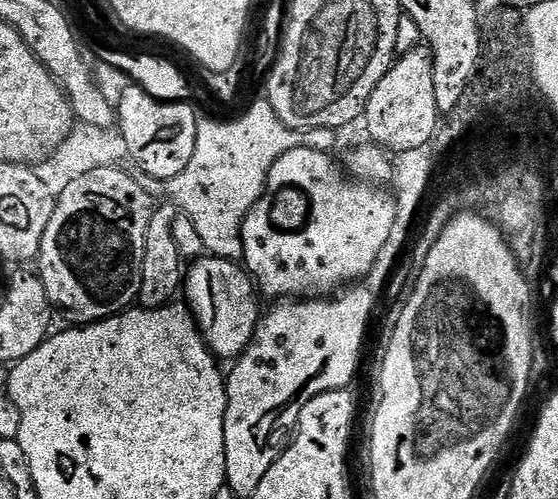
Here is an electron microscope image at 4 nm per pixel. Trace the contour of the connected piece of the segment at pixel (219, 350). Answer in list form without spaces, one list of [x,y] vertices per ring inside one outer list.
[[[206,255],[188,265],[183,276],[183,296],[186,296],[187,307],[197,319],[197,328],[213,355],[228,362],[242,356],[255,334],[259,319],[259,292],[248,271],[240,263]]]

